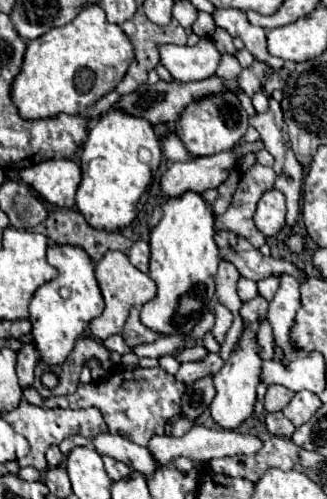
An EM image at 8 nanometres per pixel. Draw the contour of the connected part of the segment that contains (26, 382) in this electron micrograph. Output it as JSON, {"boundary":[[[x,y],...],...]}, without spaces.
{"boundary":[[[27,345],[27,347],[29,349],[21,349],[21,353],[17,357],[17,377],[19,377],[19,385],[23,389],[31,387],[31,383],[33,383],[33,369],[35,369],[35,363],[39,359],[35,347],[31,347],[31,345]]]}

